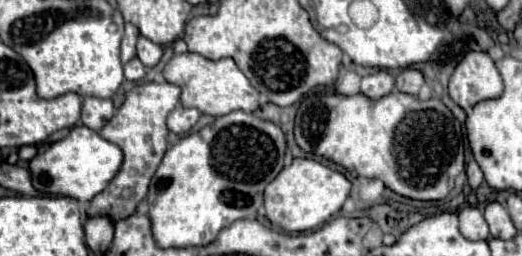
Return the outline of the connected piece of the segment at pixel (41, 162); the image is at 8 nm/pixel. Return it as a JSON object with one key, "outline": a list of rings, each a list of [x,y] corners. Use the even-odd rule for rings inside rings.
{"outline":[[[76,125],[70,129],[70,133],[52,143],[46,151],[38,153],[30,165],[30,179],[32,185],[38,193],[42,195],[64,195],[64,197],[74,197],[80,203],[90,203],[92,197],[110,183],[110,179],[118,173],[122,165],[122,151],[118,145],[102,139],[96,131]]]}

